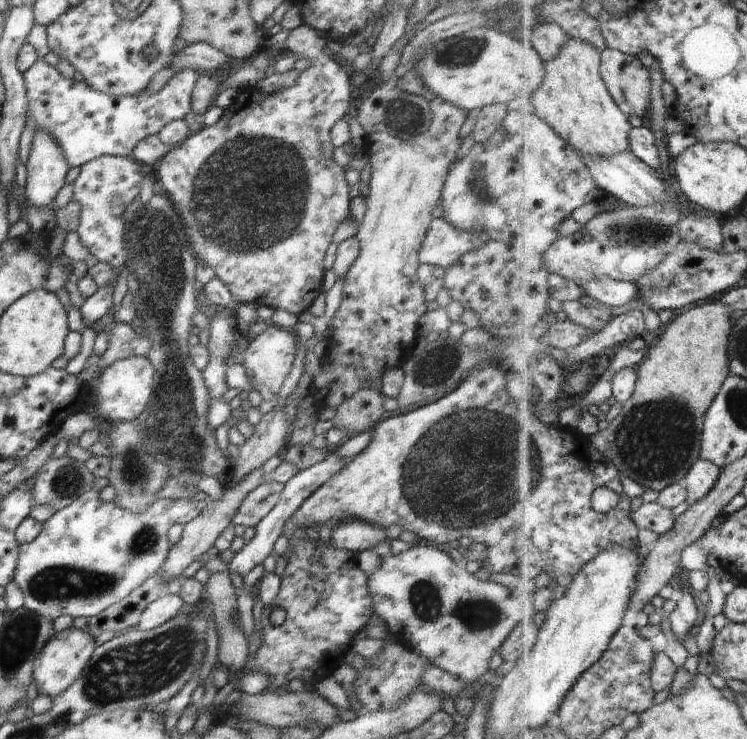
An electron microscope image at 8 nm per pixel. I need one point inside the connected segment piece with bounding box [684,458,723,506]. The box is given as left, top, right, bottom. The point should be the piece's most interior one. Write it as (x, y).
(702, 478)

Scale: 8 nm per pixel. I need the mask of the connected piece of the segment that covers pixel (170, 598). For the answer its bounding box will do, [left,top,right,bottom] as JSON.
[137,593,184,631]

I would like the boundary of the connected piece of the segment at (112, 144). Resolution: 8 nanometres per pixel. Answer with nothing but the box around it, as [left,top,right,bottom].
[23,58,199,168]

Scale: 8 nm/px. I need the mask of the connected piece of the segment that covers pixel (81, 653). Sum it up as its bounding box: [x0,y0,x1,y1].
[33,626,95,698]

